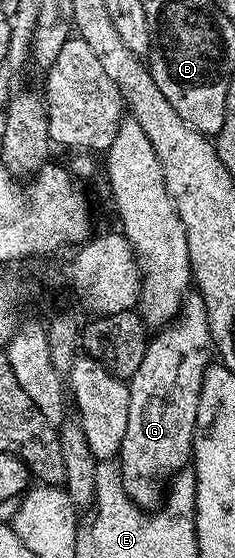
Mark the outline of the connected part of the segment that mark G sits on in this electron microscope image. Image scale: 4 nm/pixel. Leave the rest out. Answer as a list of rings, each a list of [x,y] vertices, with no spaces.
[[[197,291],[187,293],[177,317],[155,333],[158,334],[155,337],[153,334],[146,342],[144,360],[140,362],[136,375],[128,379],[128,428],[124,431],[122,450],[117,455],[124,491],[147,511],[152,511],[162,504],[168,489],[167,483],[174,474],[183,472],[191,464],[196,407],[200,407],[200,387],[204,383],[204,371],[212,363],[212,354],[215,352],[206,304]]]

